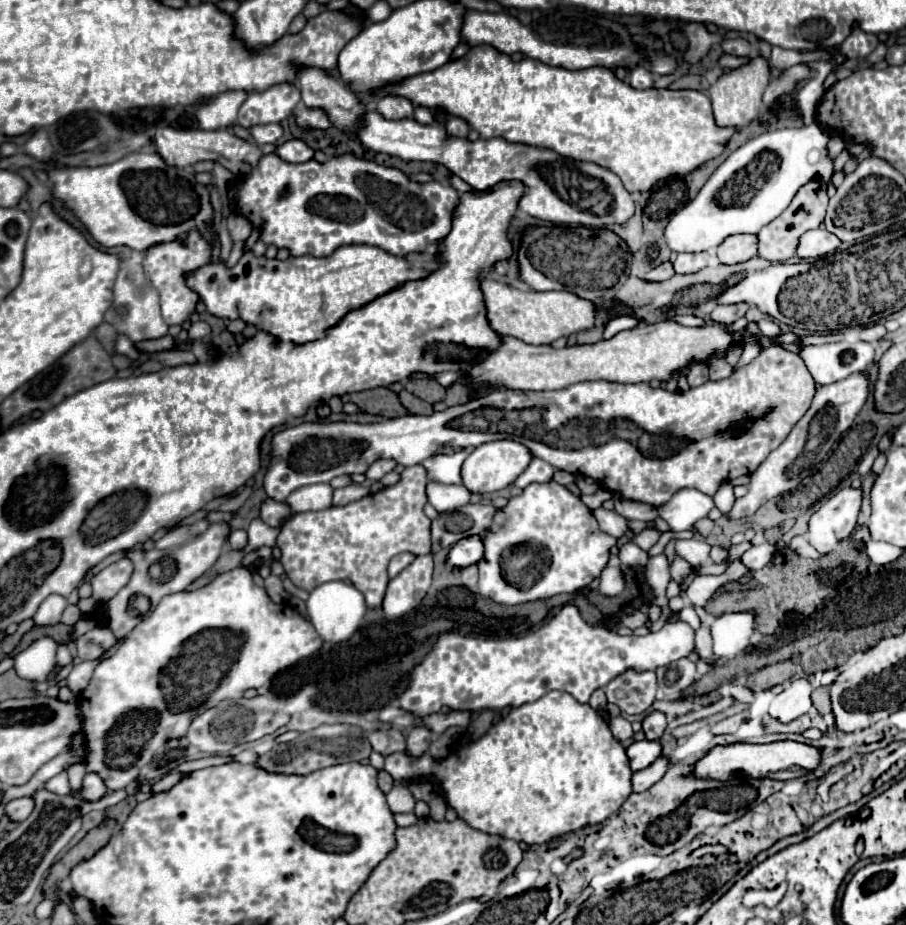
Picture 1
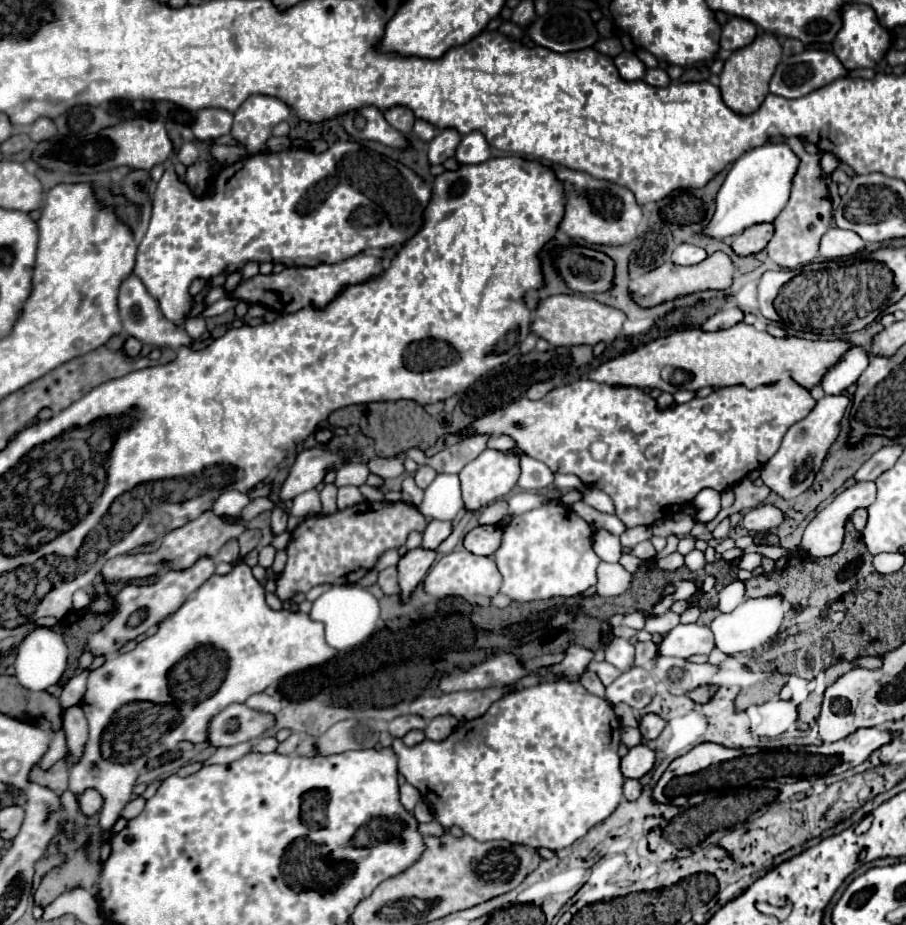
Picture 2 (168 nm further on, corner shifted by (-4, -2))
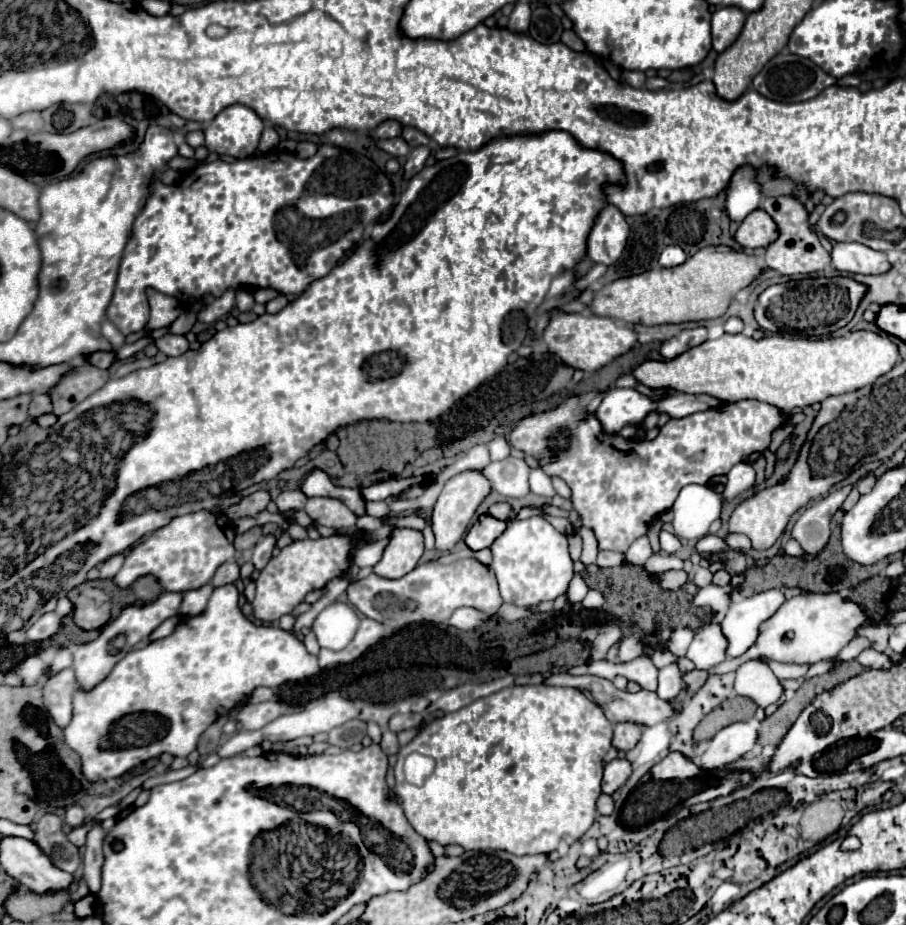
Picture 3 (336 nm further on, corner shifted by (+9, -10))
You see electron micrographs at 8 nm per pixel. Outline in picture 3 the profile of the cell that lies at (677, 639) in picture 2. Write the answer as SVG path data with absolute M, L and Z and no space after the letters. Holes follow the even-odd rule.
M706 625L694 633L694 639L686 651L686 657L696 665L696 669L710 669L726 659L726 637L720 625Z

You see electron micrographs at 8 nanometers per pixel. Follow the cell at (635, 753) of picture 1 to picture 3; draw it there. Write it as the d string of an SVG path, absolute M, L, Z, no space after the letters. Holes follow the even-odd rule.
M618 757L614 761L610 761L606 767L604 767L604 779L602 779L602 791L612 795L616 789L620 789L628 777L632 773L632 763L624 757Z

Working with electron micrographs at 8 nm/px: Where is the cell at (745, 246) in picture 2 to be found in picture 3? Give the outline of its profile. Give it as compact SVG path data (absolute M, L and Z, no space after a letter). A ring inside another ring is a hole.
M762 209L752 211L736 231L736 243L740 249L758 249L768 247L778 237L776 223Z

